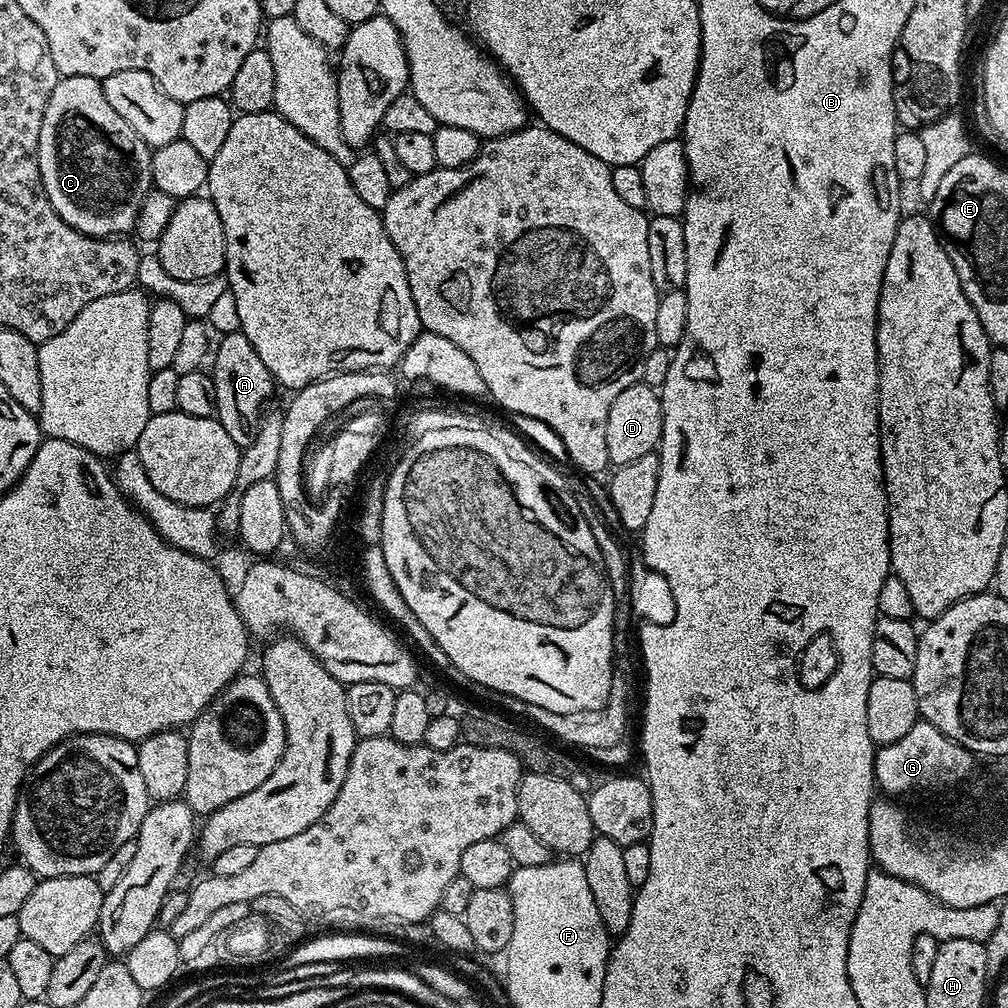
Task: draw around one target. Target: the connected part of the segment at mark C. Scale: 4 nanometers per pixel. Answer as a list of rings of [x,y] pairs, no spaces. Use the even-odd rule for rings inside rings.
[[[61,76],[54,94],[50,94],[50,102],[46,102],[42,134],[38,134],[38,170],[50,206],[58,210],[58,216],[68,226],[87,236],[120,238],[131,233],[136,227],[138,210],[142,210],[142,200],[154,187],[152,154],[153,149],[134,134],[130,122],[110,106],[101,81],[85,76]]]

